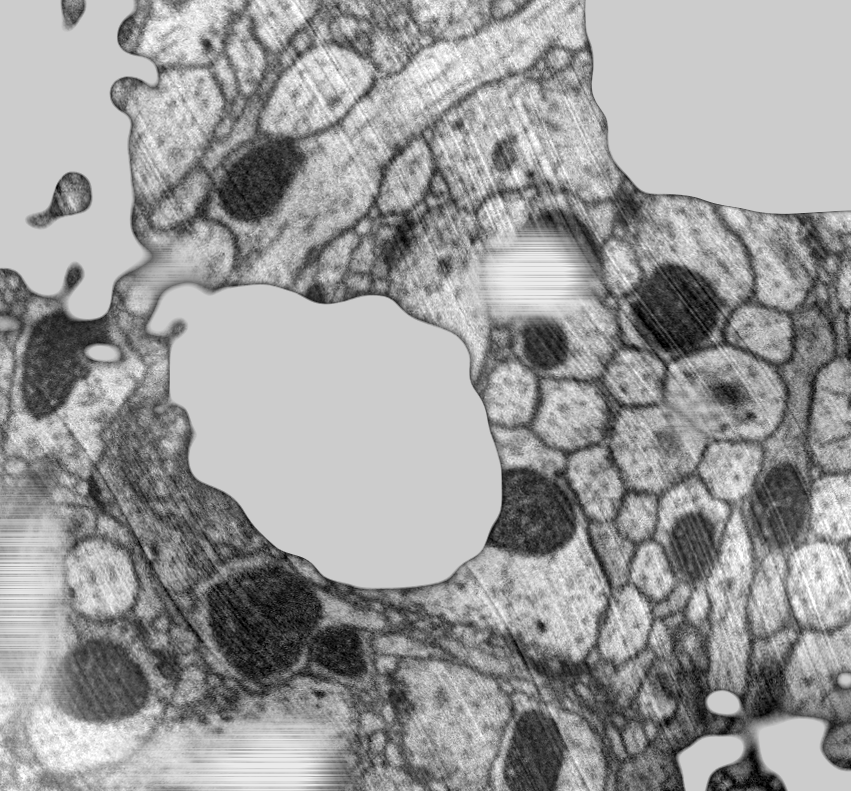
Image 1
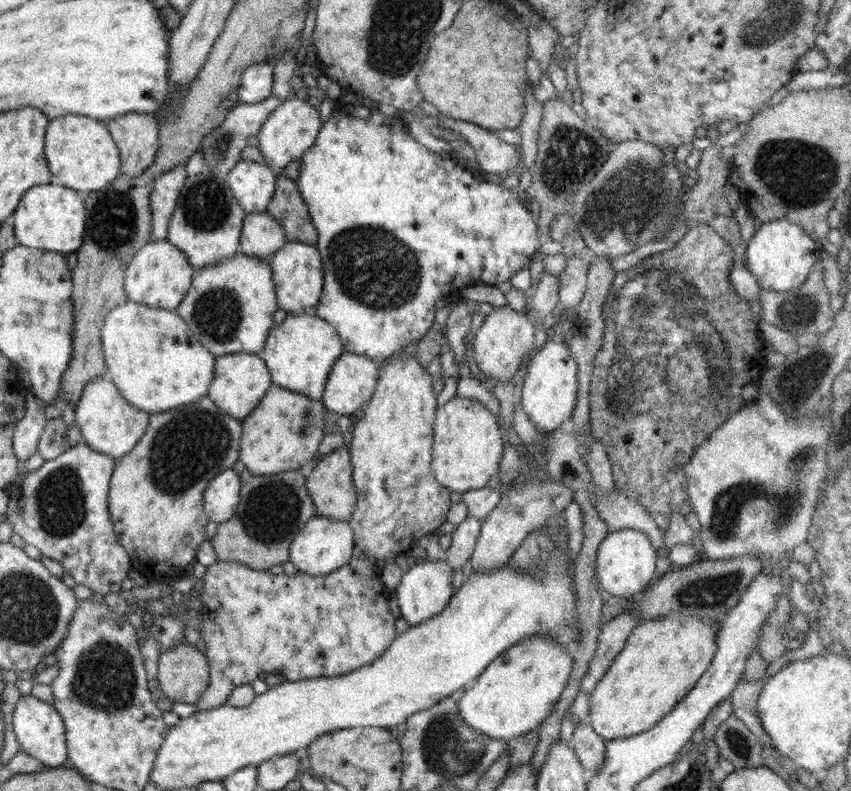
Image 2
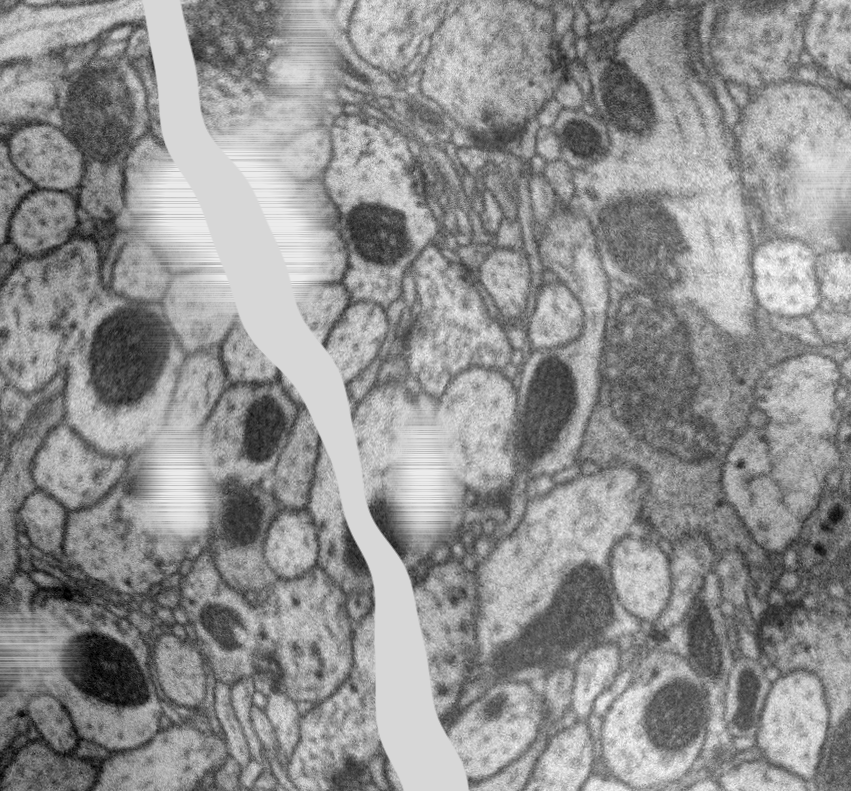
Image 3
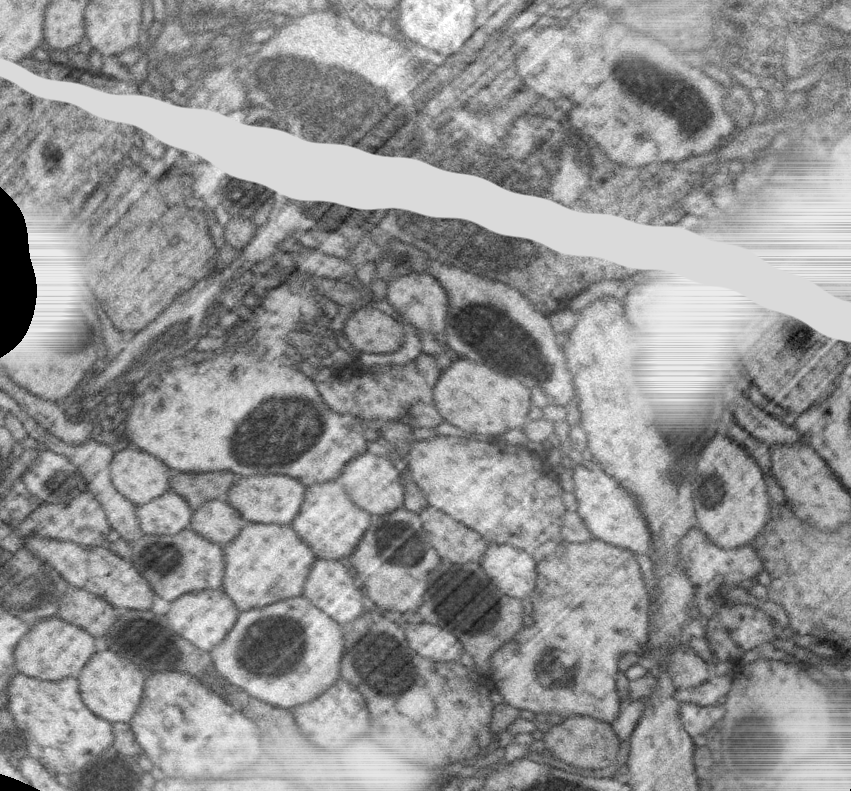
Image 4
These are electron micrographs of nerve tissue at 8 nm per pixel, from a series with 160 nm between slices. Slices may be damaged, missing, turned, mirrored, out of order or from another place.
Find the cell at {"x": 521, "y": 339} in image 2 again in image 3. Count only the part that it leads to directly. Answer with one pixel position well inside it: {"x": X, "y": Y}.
{"x": 506, "y": 276}

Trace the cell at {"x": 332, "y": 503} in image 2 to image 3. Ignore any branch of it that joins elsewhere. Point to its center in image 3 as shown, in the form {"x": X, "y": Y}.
{"x": 294, "y": 472}

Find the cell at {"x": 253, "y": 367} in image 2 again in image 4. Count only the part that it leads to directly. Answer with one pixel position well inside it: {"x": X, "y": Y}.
{"x": 331, "y": 587}

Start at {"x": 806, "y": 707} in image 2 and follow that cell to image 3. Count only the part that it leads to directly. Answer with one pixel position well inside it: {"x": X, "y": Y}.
{"x": 795, "y": 723}

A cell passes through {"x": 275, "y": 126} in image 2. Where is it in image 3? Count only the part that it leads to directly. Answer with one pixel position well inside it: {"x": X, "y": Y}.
{"x": 307, "y": 155}

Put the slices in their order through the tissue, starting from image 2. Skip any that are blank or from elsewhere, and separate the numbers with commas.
2, 1, 4, 3

